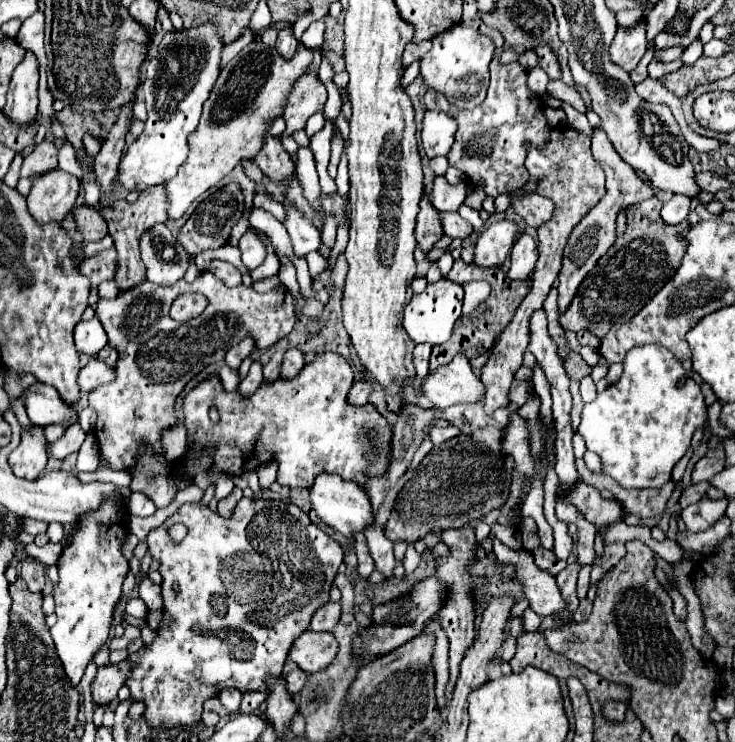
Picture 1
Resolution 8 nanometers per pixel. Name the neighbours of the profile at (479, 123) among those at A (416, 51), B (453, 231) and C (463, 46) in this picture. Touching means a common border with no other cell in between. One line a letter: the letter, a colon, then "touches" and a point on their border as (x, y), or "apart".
A: apart
B: apart
C: touches (486, 90)

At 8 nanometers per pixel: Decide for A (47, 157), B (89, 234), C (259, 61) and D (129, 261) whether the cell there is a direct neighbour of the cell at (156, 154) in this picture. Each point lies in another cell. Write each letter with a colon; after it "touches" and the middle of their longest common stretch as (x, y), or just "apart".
A: apart
B: apart
C: touches (195, 129)
D: touches (151, 186)

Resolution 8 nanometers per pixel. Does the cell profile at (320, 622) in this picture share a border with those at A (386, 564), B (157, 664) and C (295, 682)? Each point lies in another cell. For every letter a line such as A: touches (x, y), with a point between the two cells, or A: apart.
A: apart
B: touches (315, 612)
C: apart

